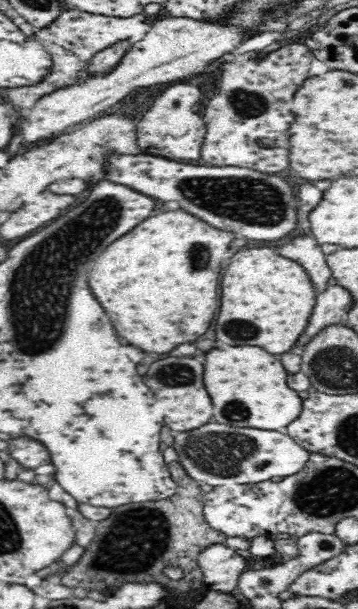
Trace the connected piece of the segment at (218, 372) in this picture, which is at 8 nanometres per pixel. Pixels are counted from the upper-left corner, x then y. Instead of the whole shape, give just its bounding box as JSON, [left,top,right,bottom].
[204,346,303,430]

